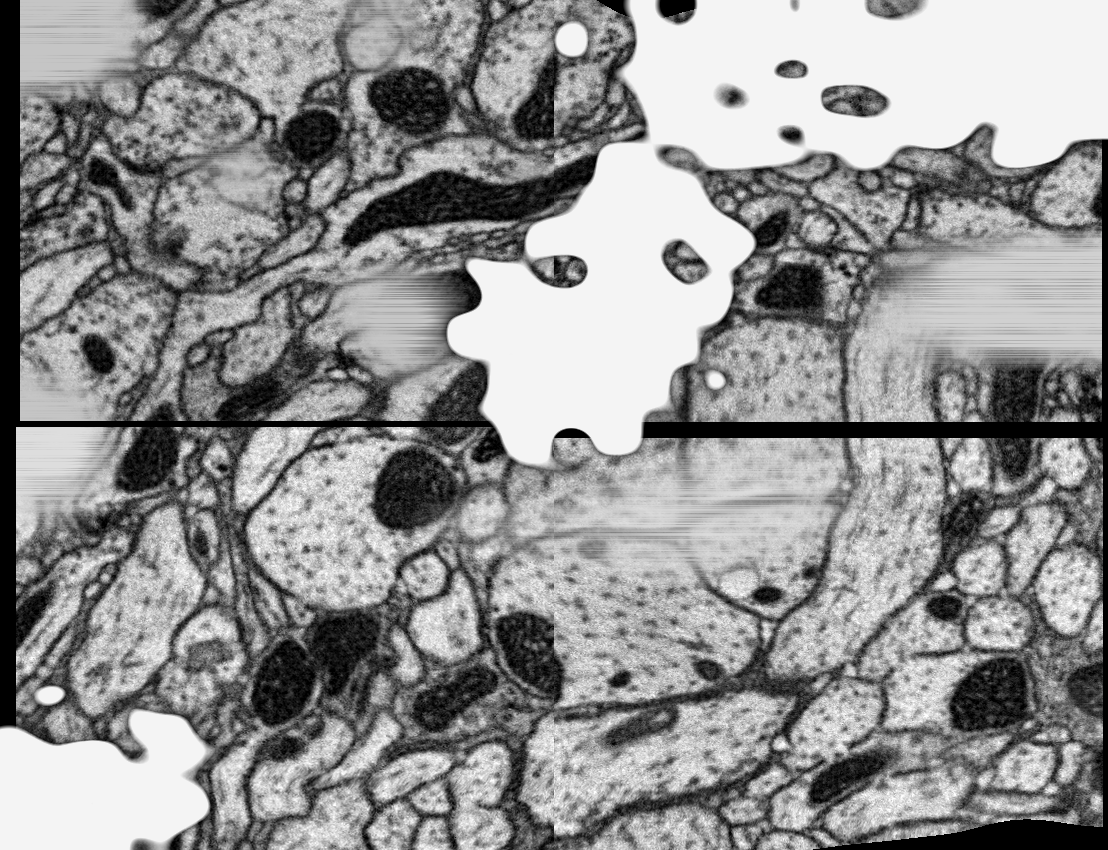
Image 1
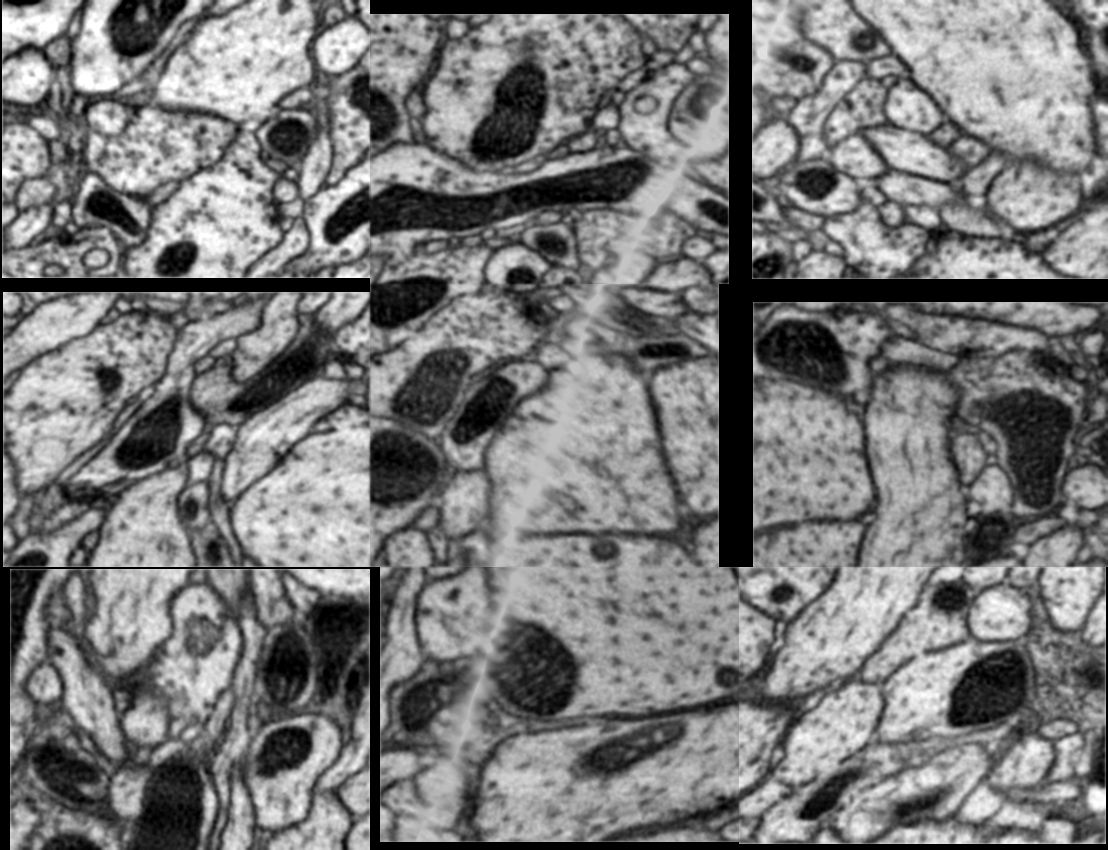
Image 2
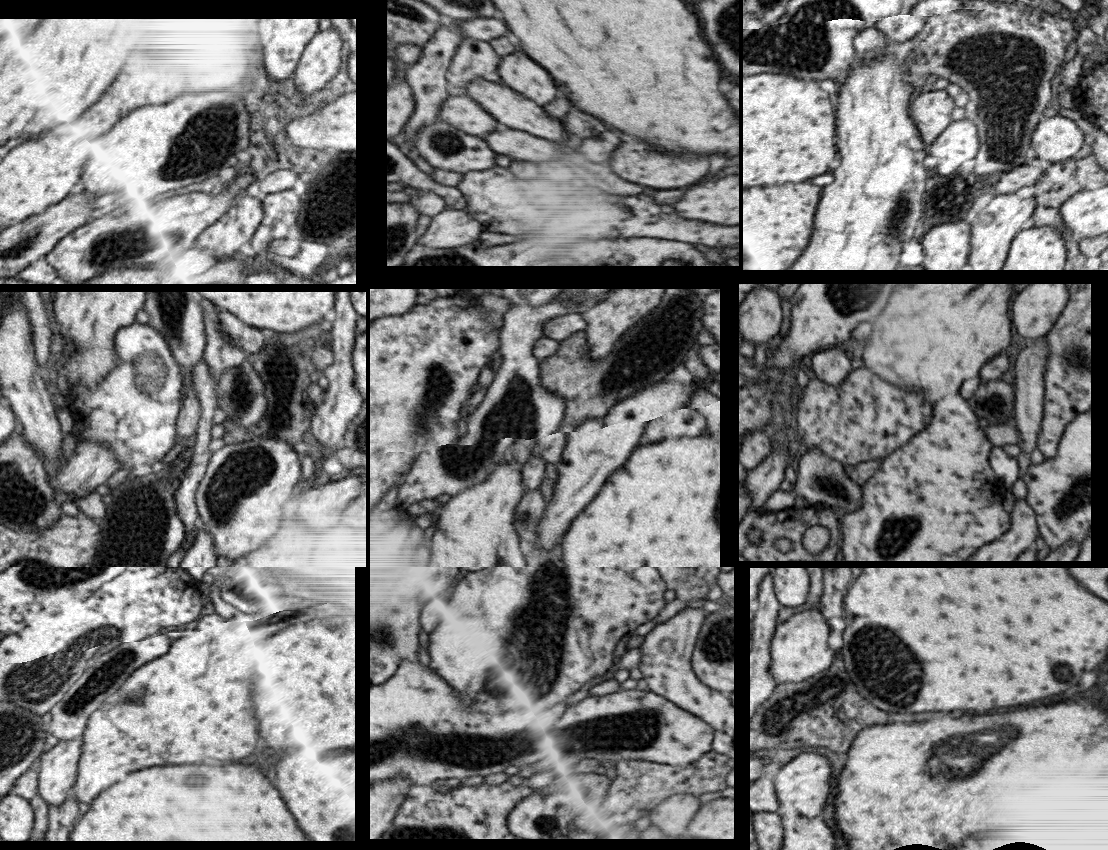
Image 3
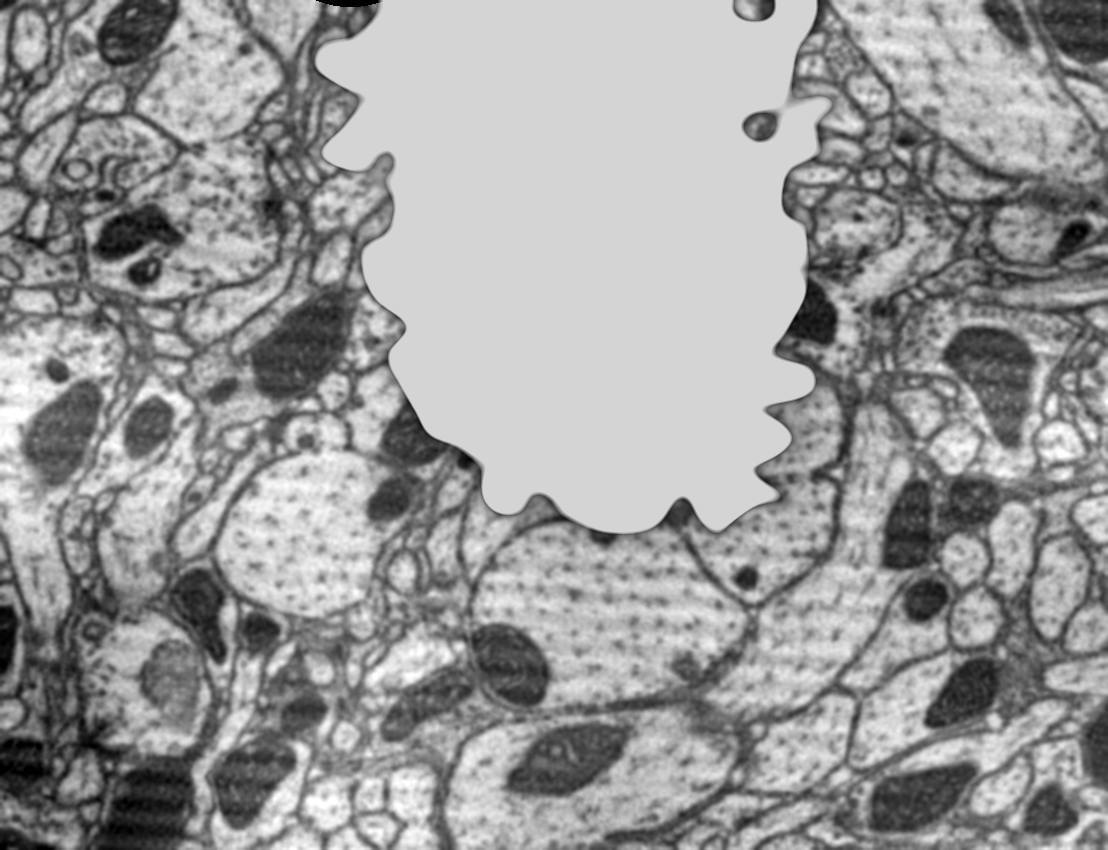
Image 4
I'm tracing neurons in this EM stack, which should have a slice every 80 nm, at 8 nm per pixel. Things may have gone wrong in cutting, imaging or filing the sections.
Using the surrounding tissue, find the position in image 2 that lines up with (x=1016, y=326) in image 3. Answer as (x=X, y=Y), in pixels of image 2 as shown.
(x=315, y=65)

